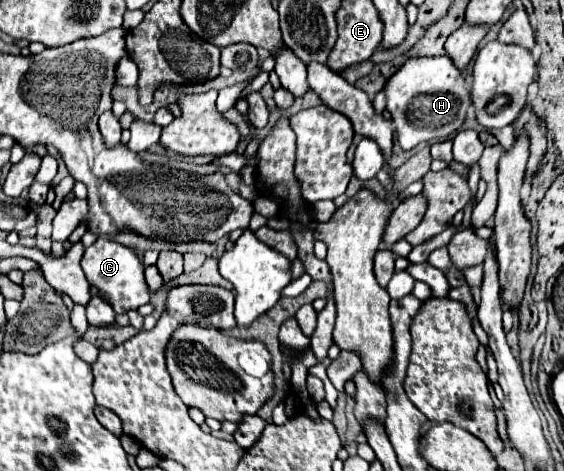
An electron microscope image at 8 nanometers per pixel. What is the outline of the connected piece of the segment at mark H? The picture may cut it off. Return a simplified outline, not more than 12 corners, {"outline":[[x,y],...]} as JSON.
{"outline":[[447,56],[405,60],[383,92],[403,150],[457,132],[471,104]]}

